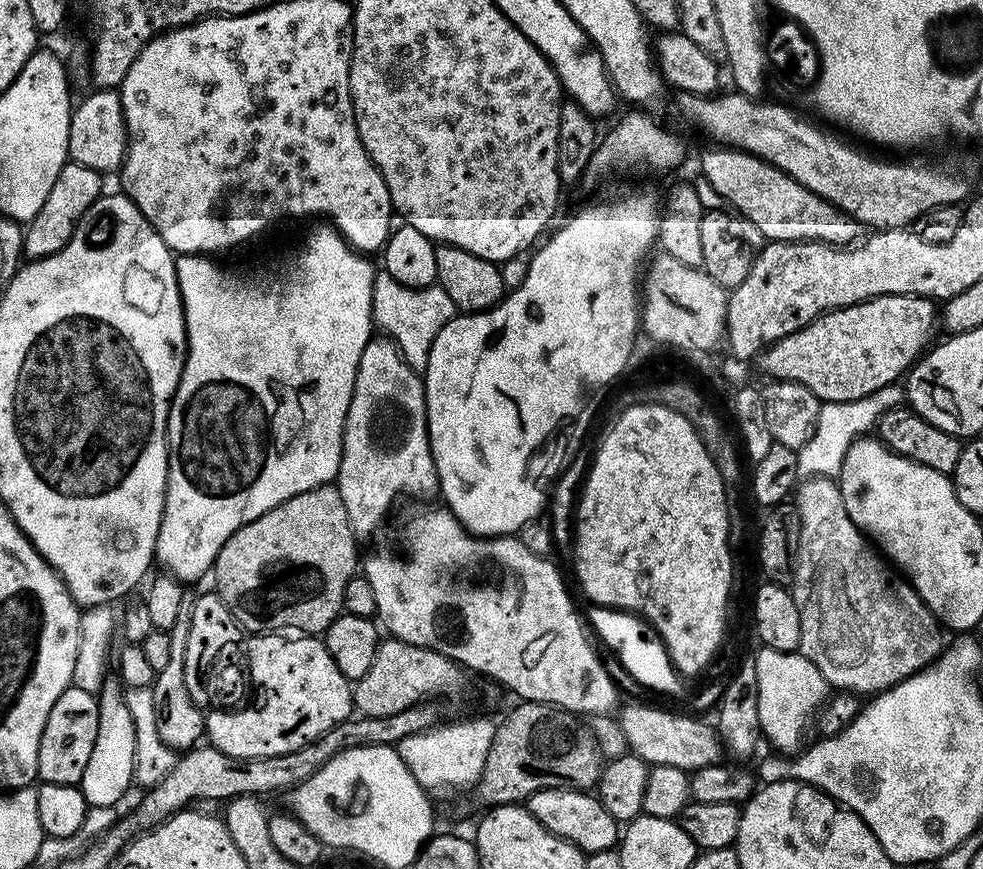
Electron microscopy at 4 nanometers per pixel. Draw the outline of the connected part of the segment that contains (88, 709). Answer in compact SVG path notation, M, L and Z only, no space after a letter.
M73 686L60 695L58 702L54 702L54 710L50 710L50 718L46 718L42 742L38 746L36 770L43 783L79 785L90 750L94 750L94 738L98 738L99 713L99 699L93 693Z

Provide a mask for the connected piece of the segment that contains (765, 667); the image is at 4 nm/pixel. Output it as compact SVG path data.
M761 647L755 653L758 682L758 722L765 741L773 744L780 754L796 754L808 732L808 719L825 707L830 696L830 685L822 678L822 670L814 666L799 651L779 652Z

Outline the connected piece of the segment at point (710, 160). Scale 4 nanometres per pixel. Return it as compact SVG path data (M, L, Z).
M712 146L700 160L700 172L729 209L758 226L765 241L819 240L822 244L848 246L861 239L862 226L853 216L847 216L841 208L835 208L830 201L806 190L794 178L749 152Z

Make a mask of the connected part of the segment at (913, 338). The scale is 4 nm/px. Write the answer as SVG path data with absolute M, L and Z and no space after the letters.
M879 296L849 308L836 308L833 312L825 312L824 315L818 317L814 322L810 322L802 330L782 338L776 344L772 344L769 348L764 349L758 357L758 365L760 364L761 370L766 375L772 376L768 378L771 378L773 381L789 380L790 382L798 382L810 389L823 403L850 402L858 398L866 398L866 394L874 394L874 390L882 390L887 384L897 383L911 369L912 365L924 355L929 345L933 343L932 331L935 328L938 328L938 308L927 296Z

